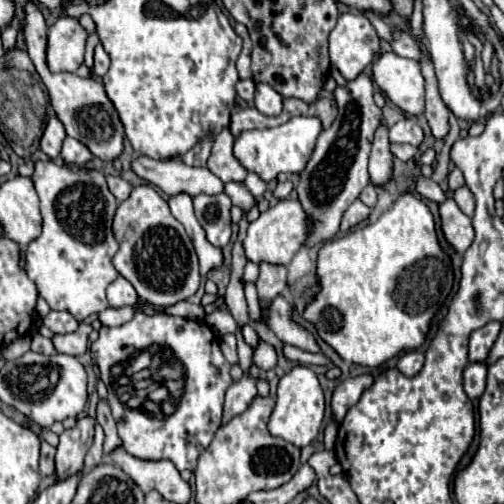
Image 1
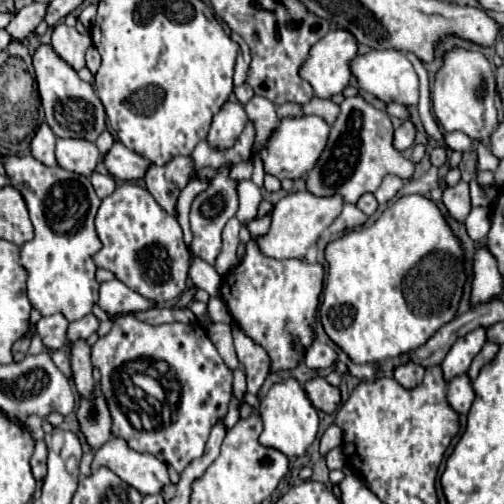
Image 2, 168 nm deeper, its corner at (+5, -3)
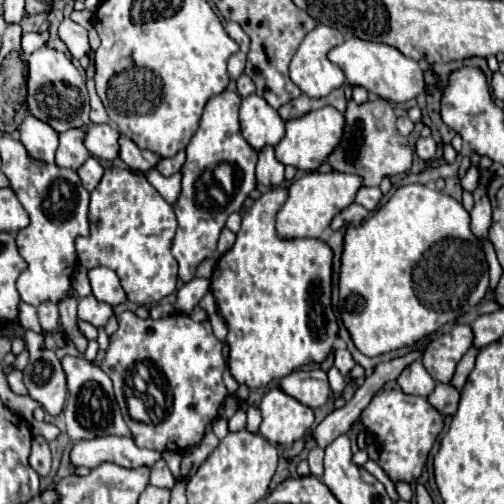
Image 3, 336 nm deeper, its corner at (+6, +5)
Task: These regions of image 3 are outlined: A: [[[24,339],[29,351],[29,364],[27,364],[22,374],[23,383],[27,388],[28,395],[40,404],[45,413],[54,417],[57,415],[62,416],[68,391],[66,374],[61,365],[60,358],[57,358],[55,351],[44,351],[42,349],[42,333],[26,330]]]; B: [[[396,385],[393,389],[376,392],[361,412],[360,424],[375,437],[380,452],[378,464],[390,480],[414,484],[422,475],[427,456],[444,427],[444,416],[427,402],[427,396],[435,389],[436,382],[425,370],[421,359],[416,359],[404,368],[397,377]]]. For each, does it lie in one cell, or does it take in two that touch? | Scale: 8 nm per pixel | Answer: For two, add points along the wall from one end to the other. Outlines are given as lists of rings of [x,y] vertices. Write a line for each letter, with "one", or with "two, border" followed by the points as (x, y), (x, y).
A: one
B: two, border (397, 385), (405, 393), (420, 395), (426, 399)

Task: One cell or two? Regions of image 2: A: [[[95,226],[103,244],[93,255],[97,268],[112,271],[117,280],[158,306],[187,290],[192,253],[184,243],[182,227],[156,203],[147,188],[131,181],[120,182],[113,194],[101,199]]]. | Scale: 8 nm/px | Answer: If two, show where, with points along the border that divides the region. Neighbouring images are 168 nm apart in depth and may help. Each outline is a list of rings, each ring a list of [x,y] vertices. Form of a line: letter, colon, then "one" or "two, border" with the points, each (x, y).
A: one

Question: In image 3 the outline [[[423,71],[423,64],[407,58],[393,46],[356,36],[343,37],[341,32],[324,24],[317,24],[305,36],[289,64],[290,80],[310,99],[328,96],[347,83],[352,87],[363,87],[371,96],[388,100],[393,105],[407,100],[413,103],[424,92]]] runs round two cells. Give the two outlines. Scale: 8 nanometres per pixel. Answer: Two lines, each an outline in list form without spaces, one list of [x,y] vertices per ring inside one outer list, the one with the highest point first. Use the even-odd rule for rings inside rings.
[[[317,24],[305,36],[305,39],[303,39],[299,48],[297,48],[289,64],[290,80],[301,89],[301,93],[310,99],[323,98],[346,83],[341,68],[327,59],[327,54],[331,49],[343,44],[345,39],[346,37],[343,37],[341,32],[335,30],[335,28],[329,28],[329,26],[325,26],[324,24]]]
[[[356,36],[346,37],[343,44],[331,49],[327,59],[341,68],[347,84],[363,87],[371,96],[388,100],[393,105],[407,100],[413,103],[414,99],[424,92],[423,64],[407,58],[393,46],[361,40]]]

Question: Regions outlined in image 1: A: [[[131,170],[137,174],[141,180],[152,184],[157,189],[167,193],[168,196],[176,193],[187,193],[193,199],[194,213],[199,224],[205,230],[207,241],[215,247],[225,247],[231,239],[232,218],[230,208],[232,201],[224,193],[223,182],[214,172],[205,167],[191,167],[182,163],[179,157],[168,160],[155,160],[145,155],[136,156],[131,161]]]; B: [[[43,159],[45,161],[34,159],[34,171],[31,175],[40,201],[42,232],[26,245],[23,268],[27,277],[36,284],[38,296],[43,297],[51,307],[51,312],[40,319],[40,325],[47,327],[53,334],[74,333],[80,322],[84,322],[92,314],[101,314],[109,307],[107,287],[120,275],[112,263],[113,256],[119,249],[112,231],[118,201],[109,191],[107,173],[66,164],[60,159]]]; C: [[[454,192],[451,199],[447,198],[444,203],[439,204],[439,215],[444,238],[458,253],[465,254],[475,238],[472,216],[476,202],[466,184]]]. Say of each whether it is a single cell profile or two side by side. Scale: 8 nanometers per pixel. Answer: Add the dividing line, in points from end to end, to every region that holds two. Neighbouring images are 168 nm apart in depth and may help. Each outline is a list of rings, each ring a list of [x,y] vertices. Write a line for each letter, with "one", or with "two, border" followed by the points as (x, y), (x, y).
A: two, border (223, 192), (216, 192), (214, 194), (200, 193), (191, 197)
B: two, border (51, 310), (66, 310), (80, 321)
C: two, border (452, 197), (455, 203), (471, 217)

